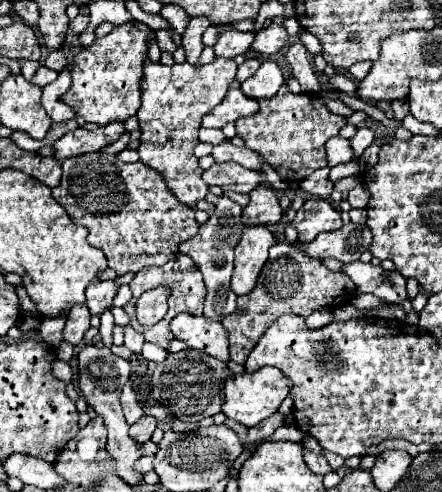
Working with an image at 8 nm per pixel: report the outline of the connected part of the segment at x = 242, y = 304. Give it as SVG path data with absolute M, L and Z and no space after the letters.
M274 244L256 288L250 294L240 296L236 312L222 320L224 328L230 334L230 358L236 364L244 364L252 348L258 344L260 336L276 322L278 316L298 314L306 318L320 308L330 308L336 302L348 302L354 294L356 286L346 274L328 270L320 260L312 260L308 254L302 254L294 244Z

